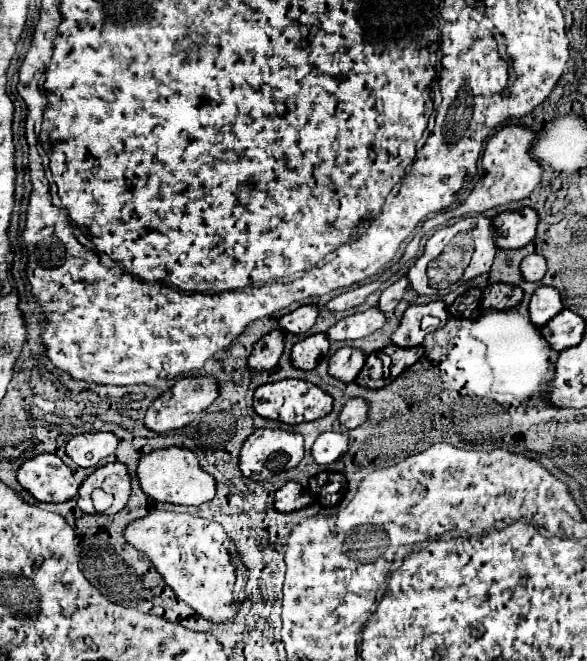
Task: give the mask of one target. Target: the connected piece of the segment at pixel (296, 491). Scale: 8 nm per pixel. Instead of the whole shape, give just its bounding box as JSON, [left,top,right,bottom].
[274,481,314,513]

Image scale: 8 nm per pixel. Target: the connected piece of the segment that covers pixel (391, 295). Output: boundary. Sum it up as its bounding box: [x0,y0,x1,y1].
[378,275,410,313]

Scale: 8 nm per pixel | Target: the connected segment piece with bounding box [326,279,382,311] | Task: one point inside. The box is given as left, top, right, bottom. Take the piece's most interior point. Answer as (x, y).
(353, 297)

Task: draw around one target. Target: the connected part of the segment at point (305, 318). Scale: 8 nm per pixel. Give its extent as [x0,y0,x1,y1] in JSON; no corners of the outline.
[280,305,318,333]

